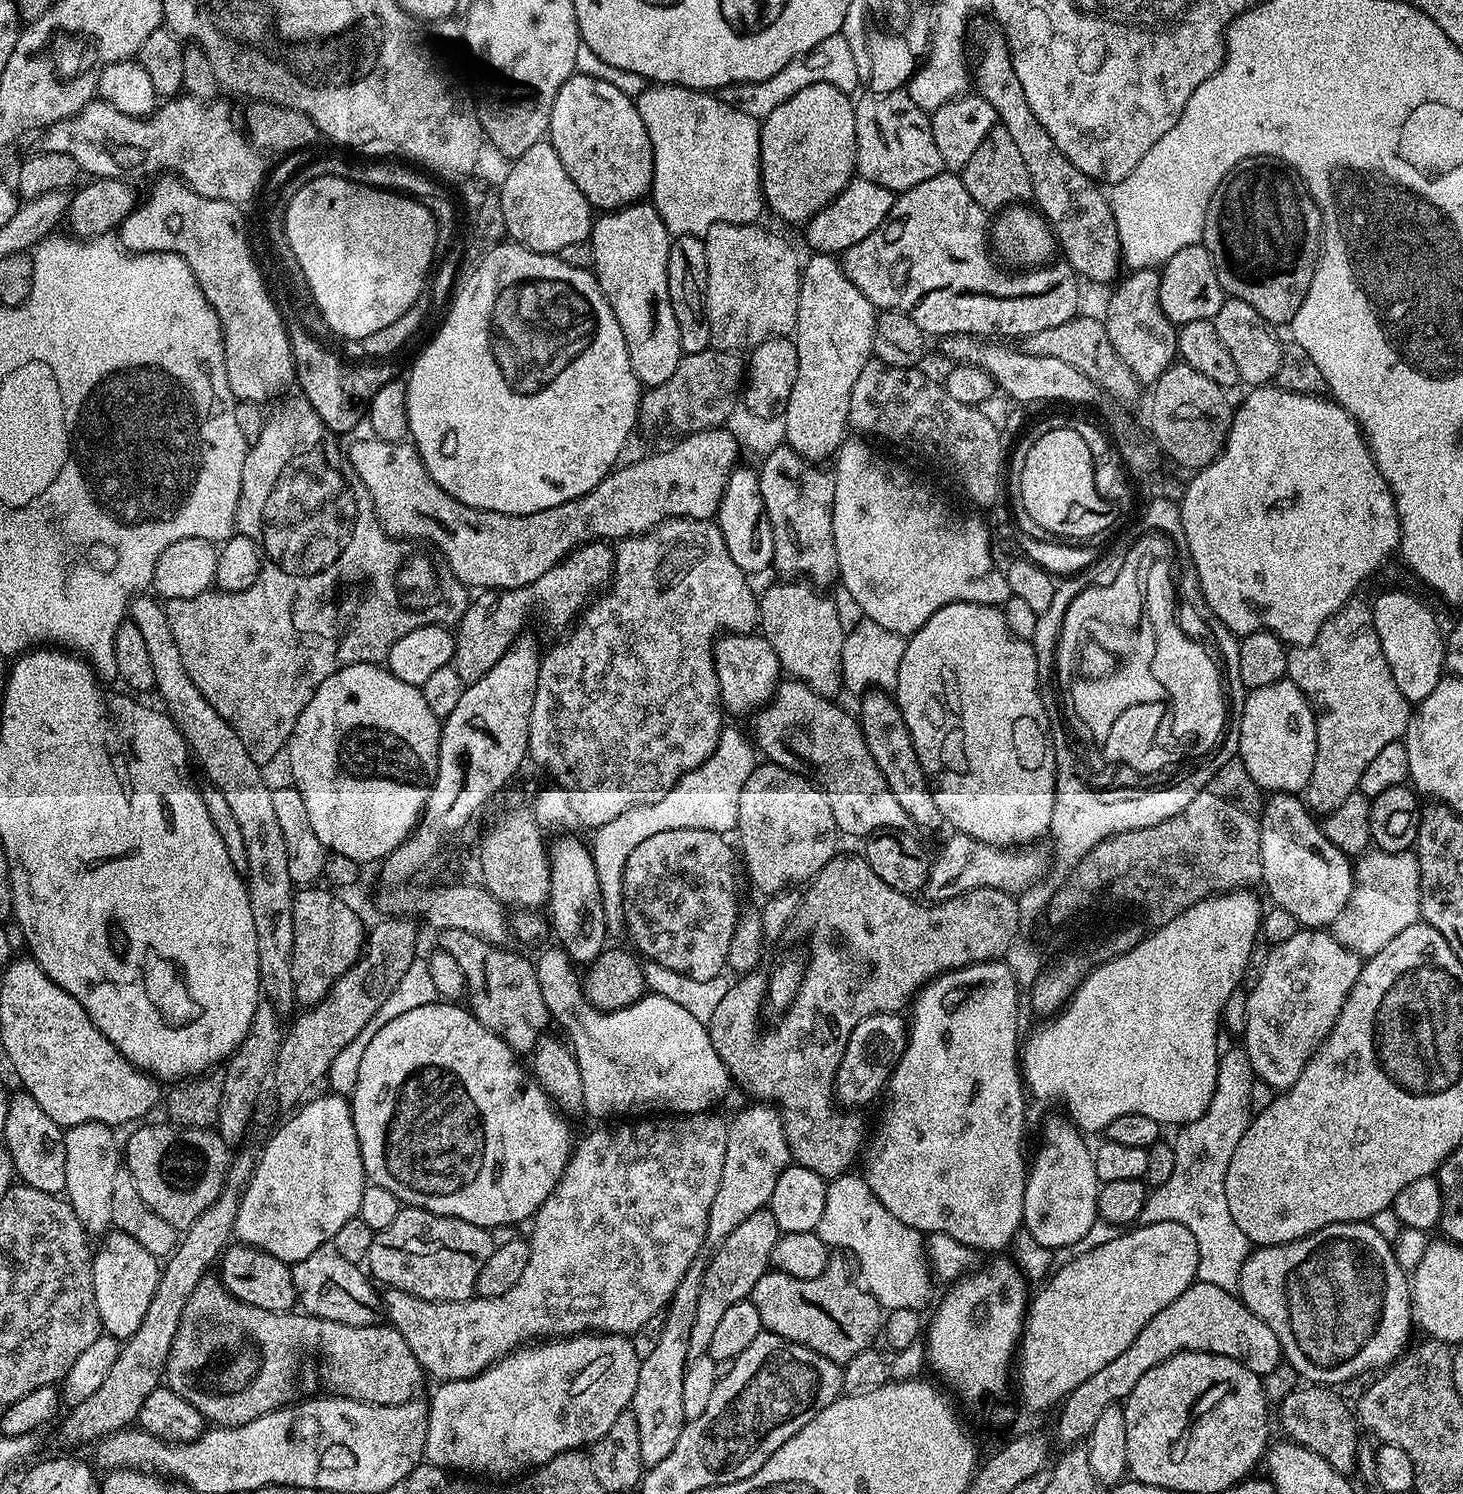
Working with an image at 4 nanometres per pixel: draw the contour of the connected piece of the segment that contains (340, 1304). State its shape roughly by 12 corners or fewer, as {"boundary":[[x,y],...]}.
{"boundary":[[330,1242],[291,1265],[299,1307],[381,1323],[382,1296]]}

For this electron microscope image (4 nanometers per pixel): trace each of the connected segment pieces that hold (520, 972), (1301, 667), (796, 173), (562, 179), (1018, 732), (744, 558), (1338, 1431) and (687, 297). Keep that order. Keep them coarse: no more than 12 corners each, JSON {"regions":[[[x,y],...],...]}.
{"regions":[[[466,930],[439,933],[466,1004],[517,1054],[550,1017],[533,961]],[[1347,600],[1293,647],[1287,679],[1316,715],[1306,789],[1338,810],[1401,739],[1410,701],[1372,605]],[[826,82],[760,125],[767,211],[807,225],[854,178],[856,106]],[[545,138],[498,185],[508,236],[556,254],[594,209]],[[942,606],[894,699],[945,825],[1049,835],[1038,662],[999,607]],[[755,467],[733,468],[716,511],[745,574],[772,568],[772,523]],[[1328,1386],[1279,1401],[1287,1439],[1357,1471],[1353,1409]],[[698,236],[675,237],[668,293],[683,355],[712,343],[708,263]]]}

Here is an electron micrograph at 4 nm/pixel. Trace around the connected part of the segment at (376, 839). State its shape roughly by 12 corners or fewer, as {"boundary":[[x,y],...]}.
{"boundary":[[380,664],[326,678],[286,745],[328,852],[416,827],[441,717]]}

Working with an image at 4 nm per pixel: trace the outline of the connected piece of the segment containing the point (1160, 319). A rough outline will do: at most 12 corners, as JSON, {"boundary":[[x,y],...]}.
{"boundary":[[1131,271],[1102,319],[1143,385],[1177,357],[1160,272]]}

